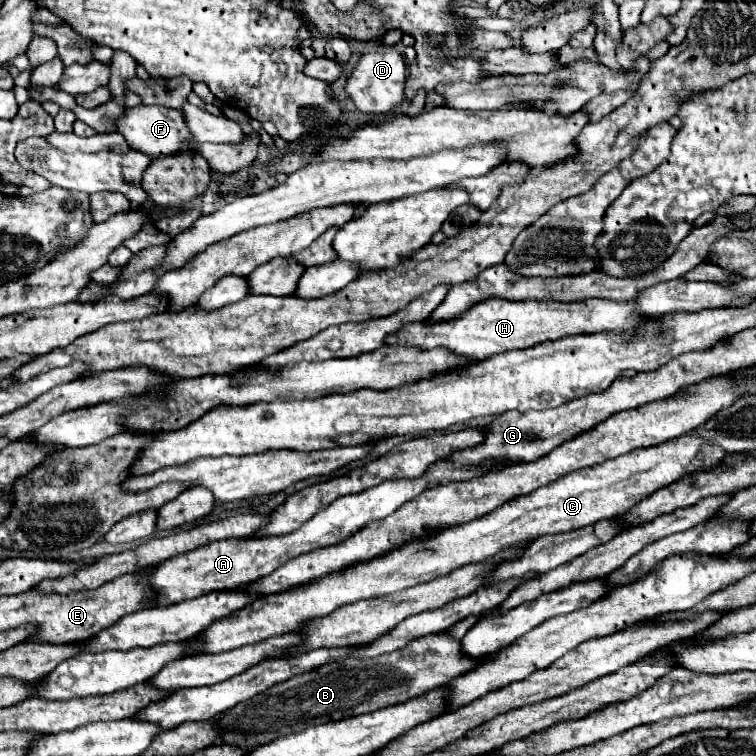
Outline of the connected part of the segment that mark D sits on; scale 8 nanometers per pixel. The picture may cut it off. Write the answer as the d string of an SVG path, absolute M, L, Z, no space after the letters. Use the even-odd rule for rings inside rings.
M368 48L348 76L346 92L362 114L384 116L394 112L404 102L404 80L406 80L406 62L396 48Z

